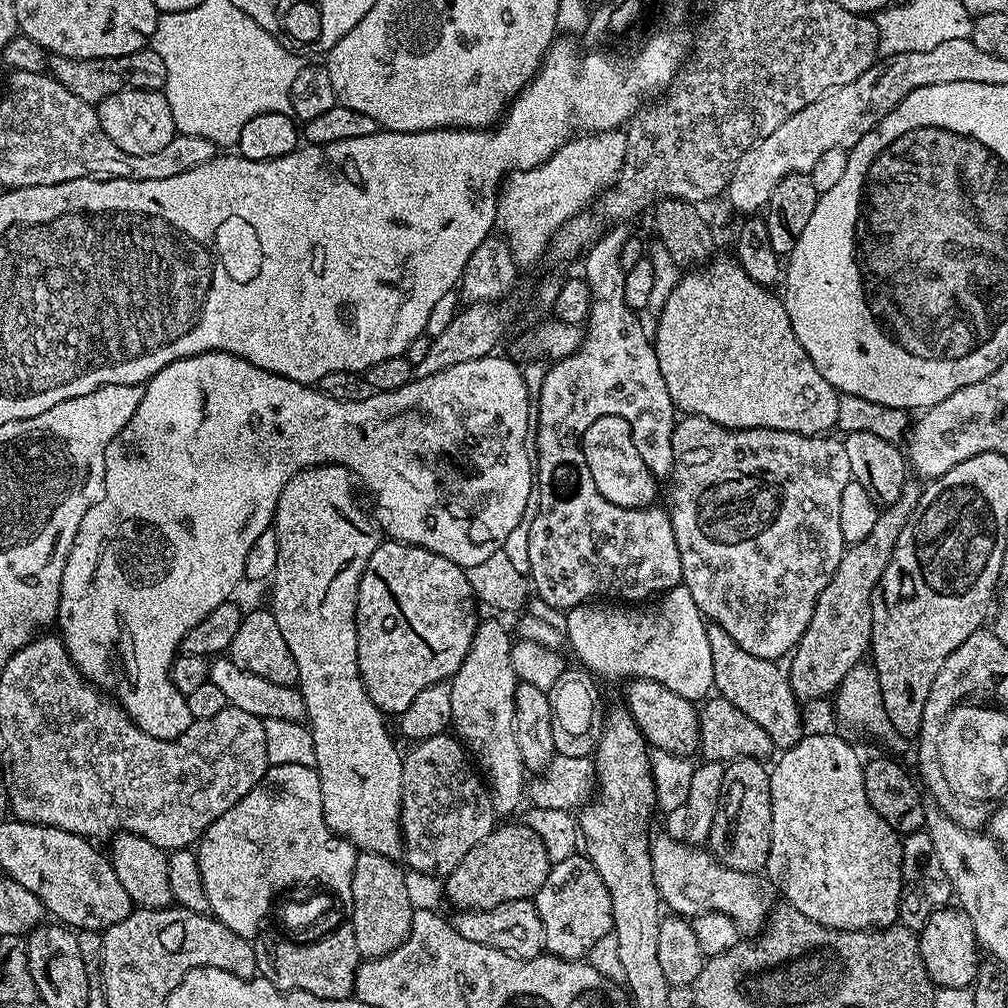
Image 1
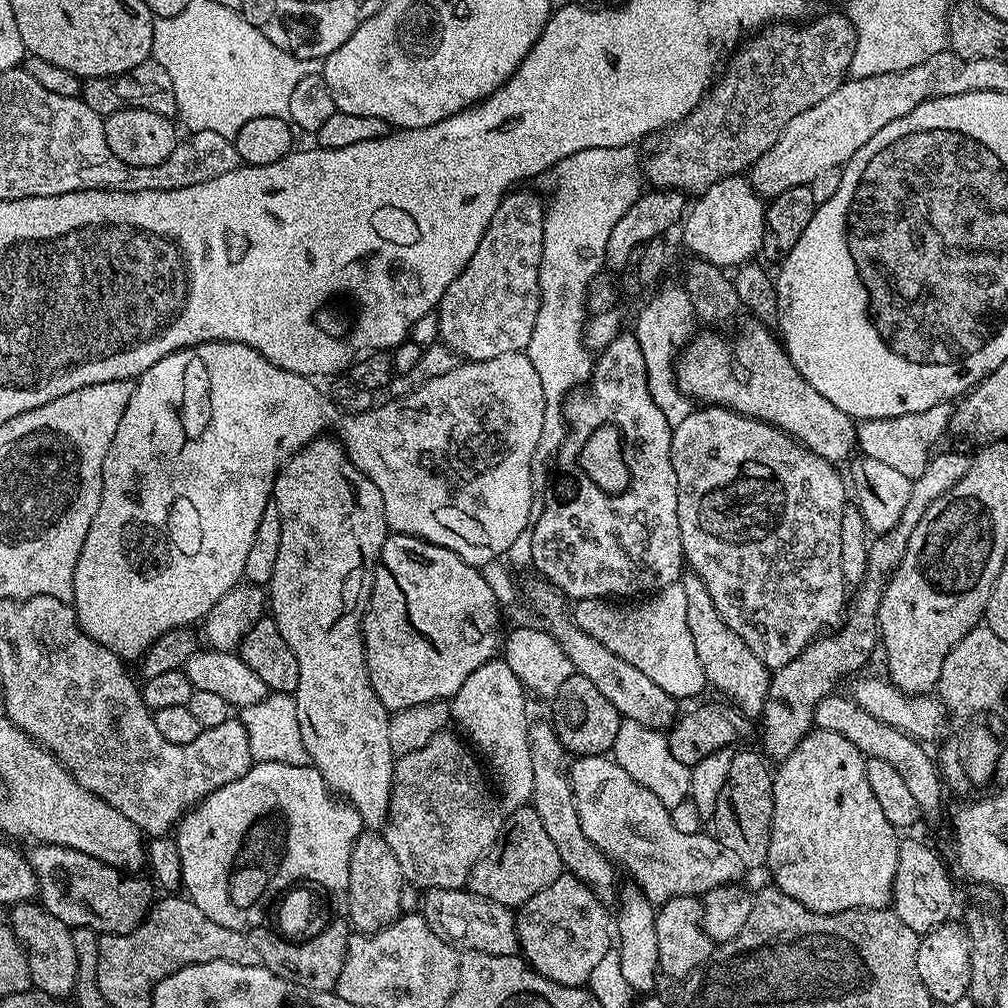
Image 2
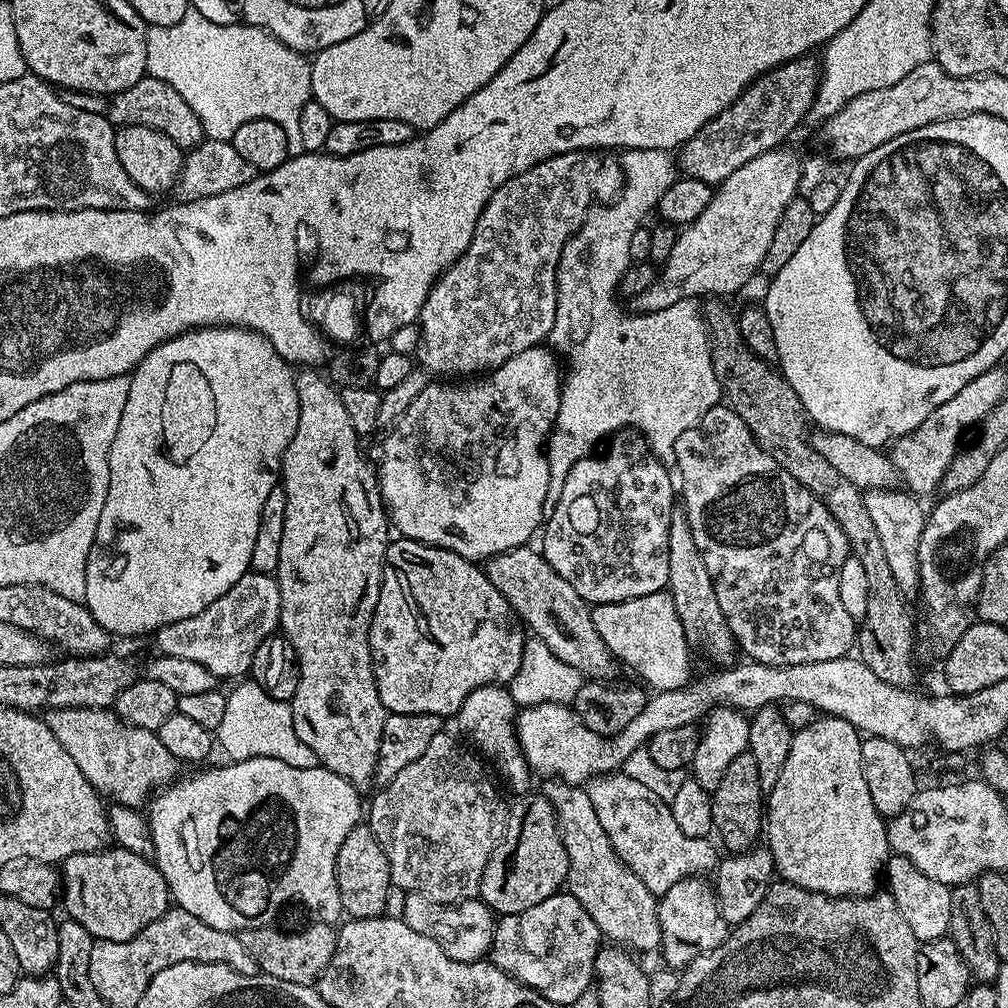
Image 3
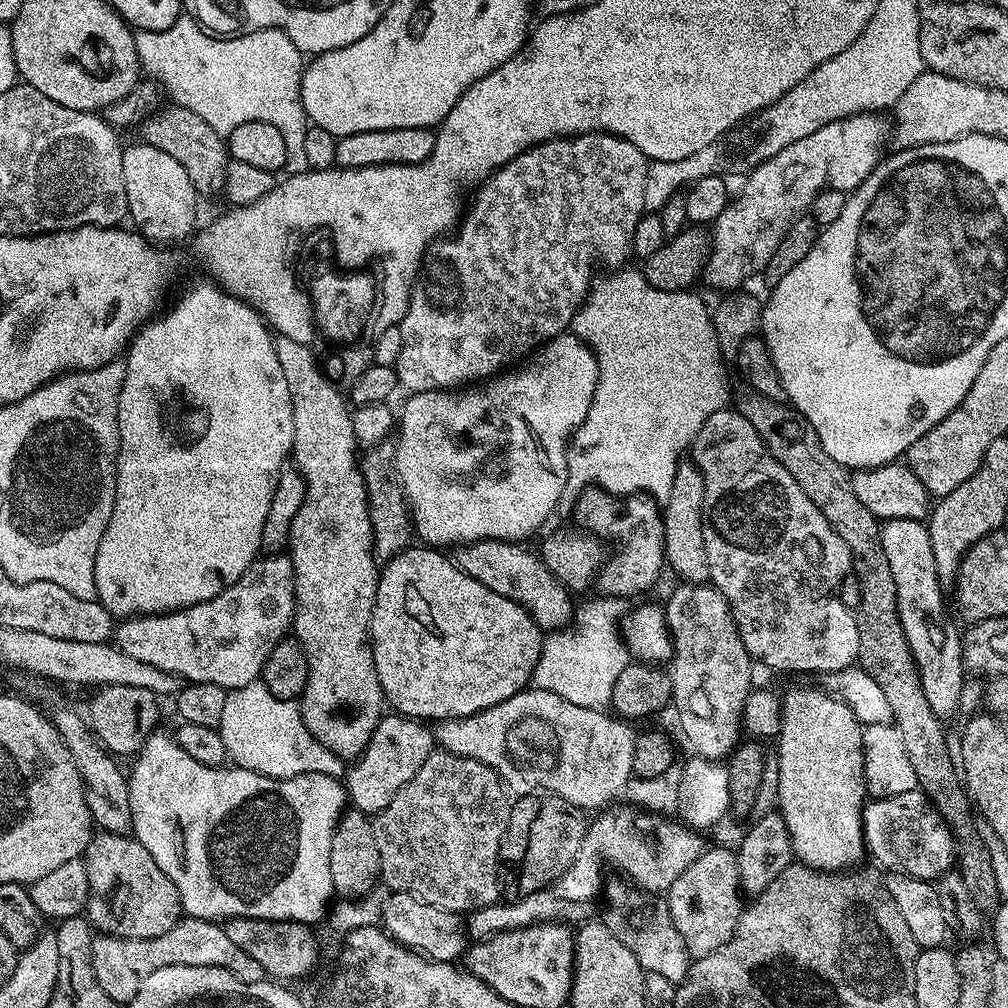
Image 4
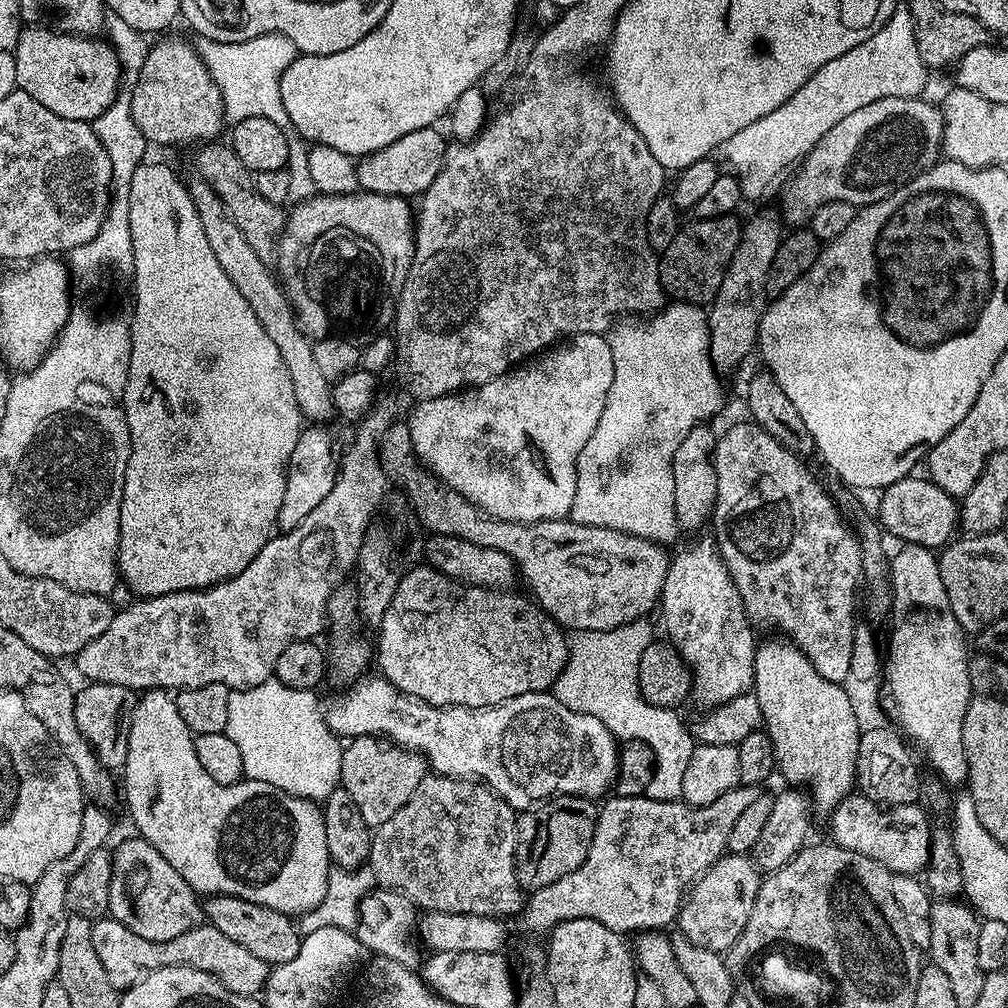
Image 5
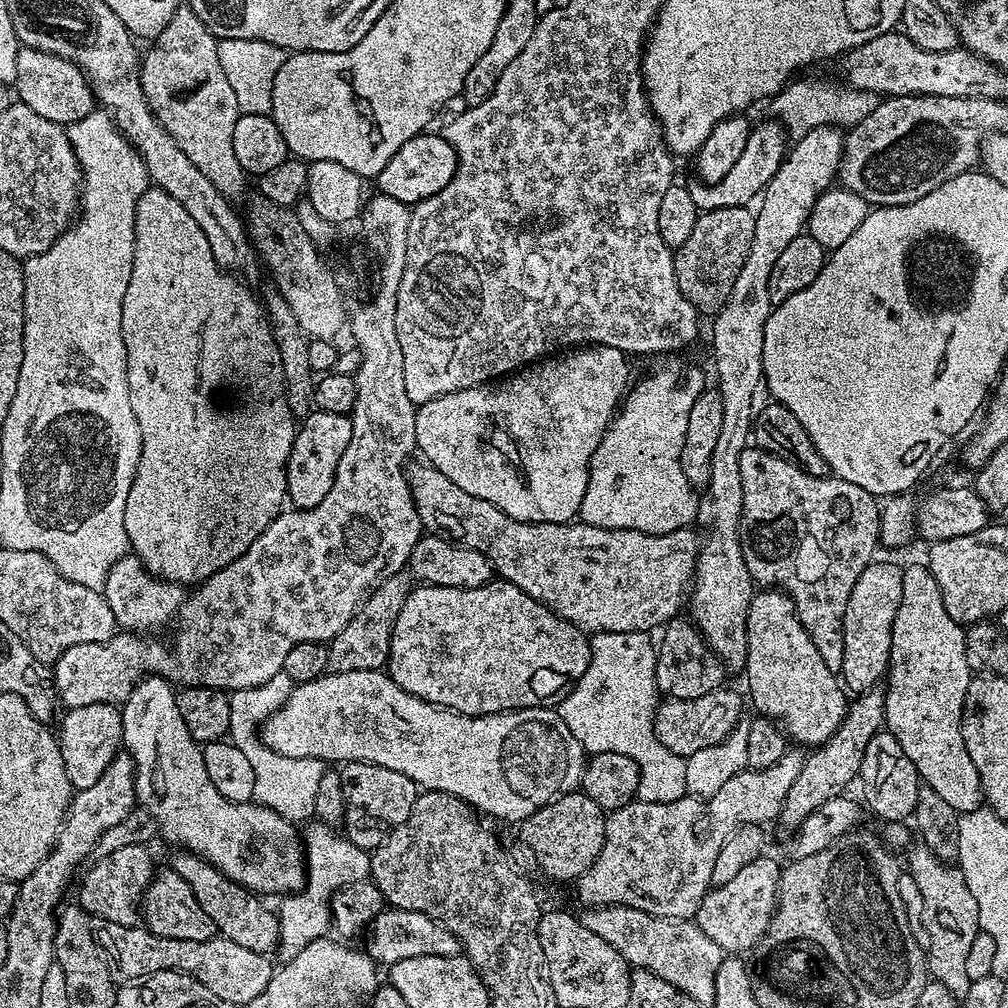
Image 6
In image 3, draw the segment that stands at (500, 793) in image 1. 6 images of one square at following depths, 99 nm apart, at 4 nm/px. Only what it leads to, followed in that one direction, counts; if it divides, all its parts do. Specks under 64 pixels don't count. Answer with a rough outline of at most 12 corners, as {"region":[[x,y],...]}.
{"region":[[487,684],[462,702],[465,734],[496,760],[516,794],[530,769],[516,737],[518,706]]}

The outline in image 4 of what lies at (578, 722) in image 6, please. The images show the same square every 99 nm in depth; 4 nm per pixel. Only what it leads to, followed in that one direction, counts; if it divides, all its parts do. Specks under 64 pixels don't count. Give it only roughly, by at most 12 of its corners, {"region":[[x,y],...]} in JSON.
{"region":[[627,599],[545,635],[531,687],[607,709],[630,662]]}

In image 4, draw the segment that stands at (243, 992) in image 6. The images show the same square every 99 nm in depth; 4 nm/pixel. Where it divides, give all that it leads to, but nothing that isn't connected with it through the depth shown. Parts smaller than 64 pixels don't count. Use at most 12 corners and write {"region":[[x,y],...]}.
{"region":[[215,920],[158,938],[93,935],[98,984],[126,1006],[162,966],[265,979]]}

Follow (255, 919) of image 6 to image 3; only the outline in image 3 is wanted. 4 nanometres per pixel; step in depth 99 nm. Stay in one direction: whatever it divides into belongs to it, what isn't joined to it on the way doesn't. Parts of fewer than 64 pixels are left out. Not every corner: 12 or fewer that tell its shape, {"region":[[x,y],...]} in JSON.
{"region":[[333,925],[247,928],[263,975],[312,986],[334,954]]}

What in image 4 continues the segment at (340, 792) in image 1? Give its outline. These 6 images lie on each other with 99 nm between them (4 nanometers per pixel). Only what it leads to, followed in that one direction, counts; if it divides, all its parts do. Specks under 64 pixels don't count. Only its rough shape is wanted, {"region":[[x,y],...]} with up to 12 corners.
{"region":[[272,345],[306,486],[286,549],[306,730],[340,759],[386,708],[364,648],[368,499],[345,393]]}

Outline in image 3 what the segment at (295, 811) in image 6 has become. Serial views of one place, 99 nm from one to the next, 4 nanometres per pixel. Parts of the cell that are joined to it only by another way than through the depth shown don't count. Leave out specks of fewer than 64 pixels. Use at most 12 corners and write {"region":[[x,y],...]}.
{"region":[[248,678],[214,736],[229,761],[315,768],[289,701]]}

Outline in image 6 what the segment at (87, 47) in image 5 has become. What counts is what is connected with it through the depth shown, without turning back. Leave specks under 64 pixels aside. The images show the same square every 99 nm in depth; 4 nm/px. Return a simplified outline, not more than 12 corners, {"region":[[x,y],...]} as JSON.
{"region":[[16,49],[19,103],[55,124],[94,110],[77,64]]}

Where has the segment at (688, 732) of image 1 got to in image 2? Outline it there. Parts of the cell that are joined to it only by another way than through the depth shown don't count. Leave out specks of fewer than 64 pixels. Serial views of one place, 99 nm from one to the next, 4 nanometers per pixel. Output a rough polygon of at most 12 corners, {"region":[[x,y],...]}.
{"region":[[549,580],[525,588],[575,675],[624,720],[659,730],[676,697],[576,625]]}

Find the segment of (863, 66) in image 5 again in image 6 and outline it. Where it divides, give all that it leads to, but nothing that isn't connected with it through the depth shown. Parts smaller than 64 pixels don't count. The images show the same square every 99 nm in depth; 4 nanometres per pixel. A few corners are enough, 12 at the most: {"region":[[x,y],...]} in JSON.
{"region":[[793,79],[770,100],[792,138],[846,130],[881,97],[844,82]]}

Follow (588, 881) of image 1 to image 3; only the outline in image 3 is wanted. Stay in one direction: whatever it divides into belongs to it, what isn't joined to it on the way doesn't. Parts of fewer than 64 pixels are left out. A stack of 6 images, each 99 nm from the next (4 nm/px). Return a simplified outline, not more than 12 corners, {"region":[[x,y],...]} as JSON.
{"region":[[571,892],[496,922],[490,963],[557,1006],[602,937]]}

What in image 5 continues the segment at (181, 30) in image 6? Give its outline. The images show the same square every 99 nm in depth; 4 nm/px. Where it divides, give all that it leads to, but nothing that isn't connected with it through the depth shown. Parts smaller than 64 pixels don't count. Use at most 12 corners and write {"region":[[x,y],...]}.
{"region":[[153,43],[132,88],[149,145],[212,142],[222,94],[191,43]]}

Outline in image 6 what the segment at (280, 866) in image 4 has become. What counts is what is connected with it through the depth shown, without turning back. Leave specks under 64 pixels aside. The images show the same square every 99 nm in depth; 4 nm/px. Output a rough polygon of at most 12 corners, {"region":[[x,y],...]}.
{"region":[[177,689],[120,708],[137,805],[257,894],[299,891],[297,825],[214,790]]}

